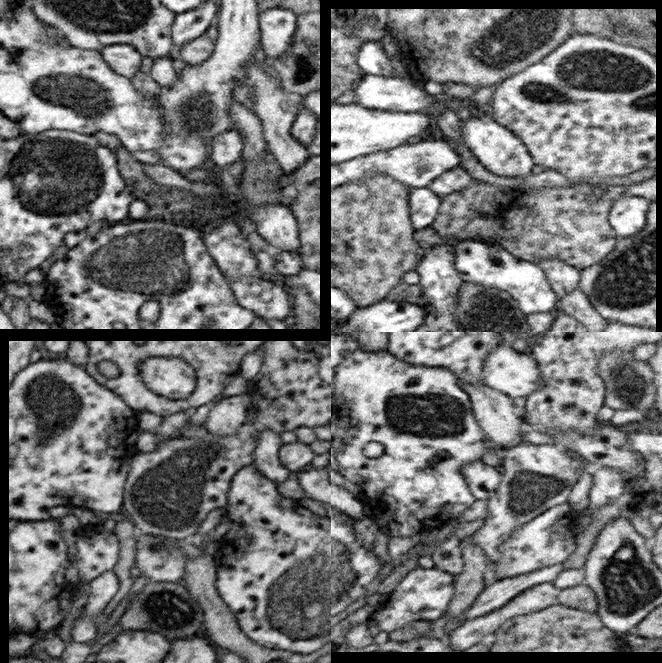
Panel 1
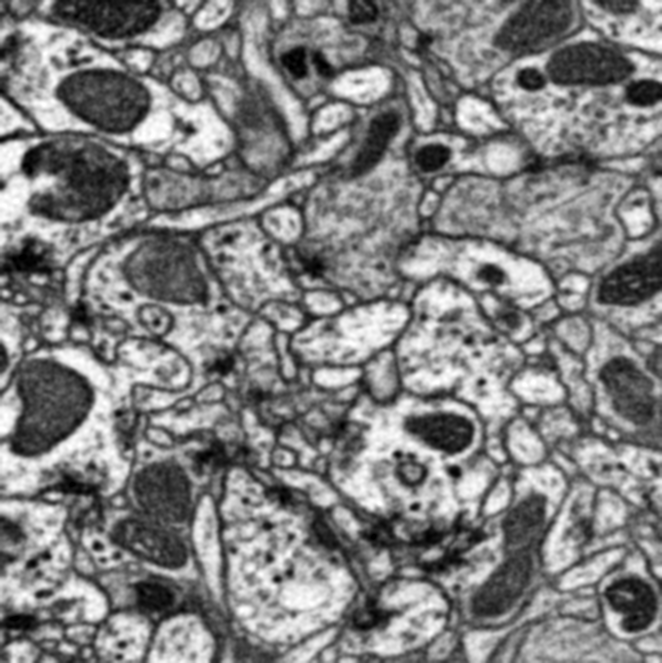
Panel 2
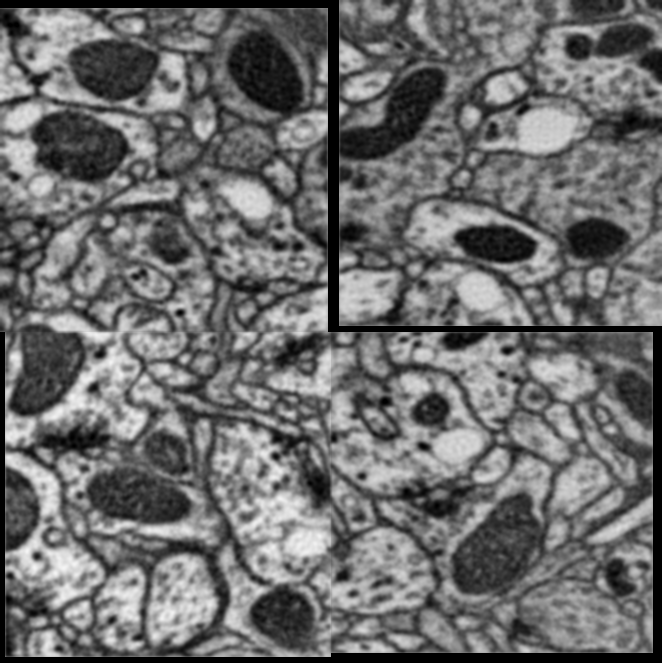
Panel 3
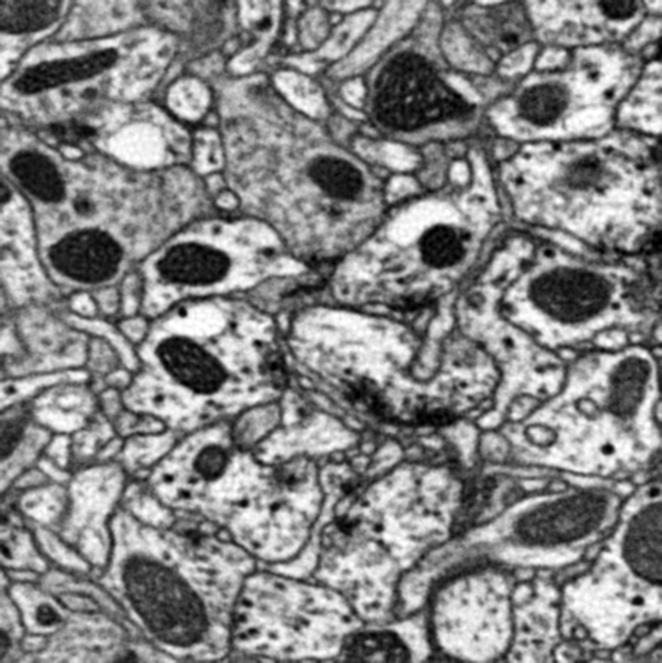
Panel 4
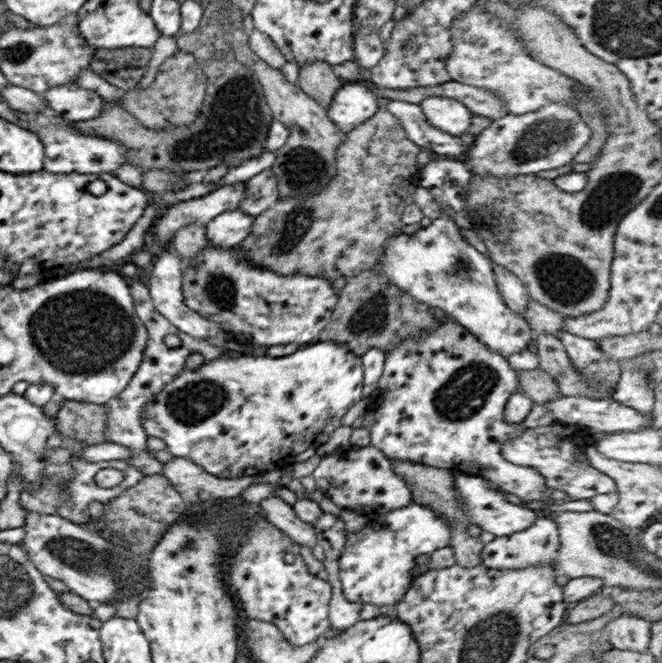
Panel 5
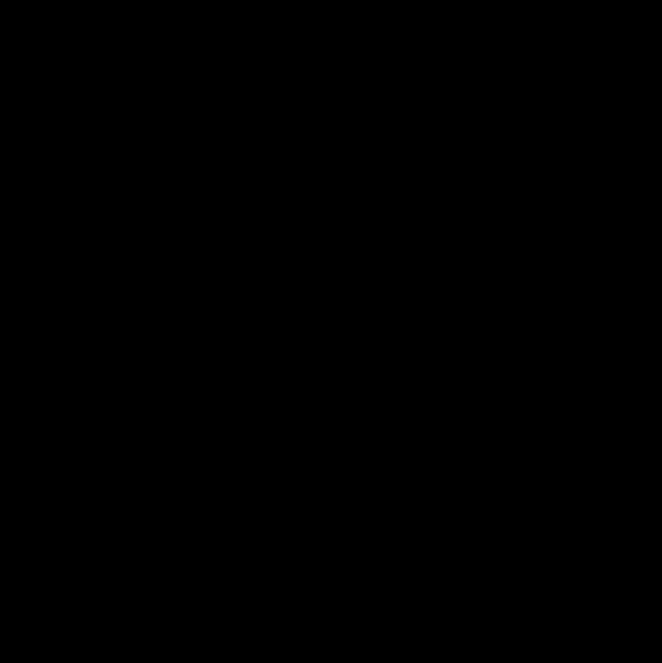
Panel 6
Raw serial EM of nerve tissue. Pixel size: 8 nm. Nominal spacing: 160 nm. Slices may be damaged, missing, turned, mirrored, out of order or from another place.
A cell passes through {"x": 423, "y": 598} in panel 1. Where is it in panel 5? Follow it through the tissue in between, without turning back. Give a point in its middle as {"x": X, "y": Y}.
{"x": 371, "y": 661}

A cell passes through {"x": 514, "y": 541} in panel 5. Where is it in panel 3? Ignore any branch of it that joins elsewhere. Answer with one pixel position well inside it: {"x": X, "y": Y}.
{"x": 495, "y": 464}

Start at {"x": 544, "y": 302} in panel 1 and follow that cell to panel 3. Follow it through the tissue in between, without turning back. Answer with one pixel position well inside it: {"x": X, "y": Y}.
{"x": 444, "y": 228}

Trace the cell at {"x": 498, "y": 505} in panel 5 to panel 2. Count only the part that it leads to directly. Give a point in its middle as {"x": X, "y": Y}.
{"x": 448, "y": 438}

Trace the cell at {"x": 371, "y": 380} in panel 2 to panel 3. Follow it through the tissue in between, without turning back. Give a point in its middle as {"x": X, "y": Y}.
{"x": 370, "y": 343}

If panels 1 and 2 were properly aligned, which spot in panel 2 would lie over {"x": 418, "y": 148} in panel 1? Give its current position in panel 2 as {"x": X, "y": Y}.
{"x": 421, "y": 142}

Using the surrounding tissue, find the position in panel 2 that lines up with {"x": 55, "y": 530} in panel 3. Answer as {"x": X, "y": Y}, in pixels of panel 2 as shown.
{"x": 59, "y": 558}

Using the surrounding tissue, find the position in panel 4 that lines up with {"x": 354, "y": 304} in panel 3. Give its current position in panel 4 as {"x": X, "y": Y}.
{"x": 318, "y": 341}

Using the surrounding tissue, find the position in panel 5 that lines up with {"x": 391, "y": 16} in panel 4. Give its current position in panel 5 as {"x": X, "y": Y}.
{"x": 243, "y": 49}

